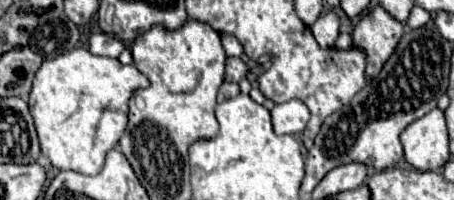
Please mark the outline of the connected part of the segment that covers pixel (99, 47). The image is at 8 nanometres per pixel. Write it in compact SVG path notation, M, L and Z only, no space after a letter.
M94 33L90 37L90 51L94 55L106 55L106 57L118 57L124 51L124 43L108 33Z

